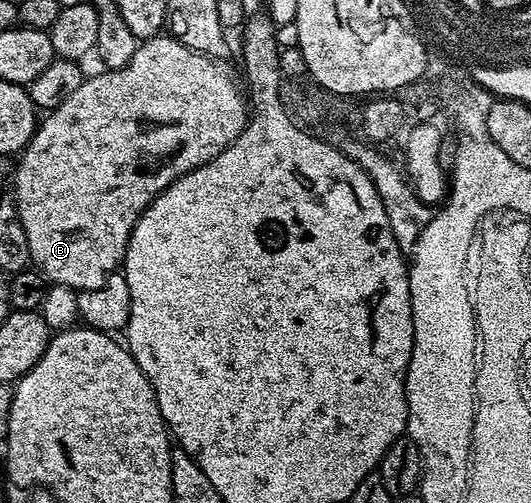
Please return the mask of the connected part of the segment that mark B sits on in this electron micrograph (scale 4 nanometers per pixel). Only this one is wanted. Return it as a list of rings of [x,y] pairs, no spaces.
[[[159,34],[153,36],[150,40],[144,40],[139,43],[135,50],[132,60],[128,62],[122,69],[112,69],[110,71],[102,70],[99,76],[87,75],[83,79],[80,90],[76,90],[76,94],[72,94],[64,101],[62,105],[70,110],[74,110],[74,116],[78,114],[78,118],[92,118],[92,122],[100,122],[100,138],[102,140],[102,152],[100,152],[100,170],[92,170],[92,192],[84,194],[86,196],[86,206],[68,206],[68,212],[62,212],[62,216],[52,216],[52,218],[44,218],[44,216],[30,216],[30,218],[19,218],[23,223],[25,237],[28,238],[28,250],[33,267],[46,277],[47,281],[54,284],[63,284],[75,290],[92,290],[104,286],[104,282],[113,272],[119,271],[120,265],[126,258],[126,247],[130,241],[132,230],[136,226],[136,222],[142,217],[142,212],[150,203],[161,194],[166,187],[172,182],[179,180],[184,174],[188,174],[192,170],[196,170],[200,166],[204,166],[208,162],[212,162],[212,158],[216,158],[216,154],[220,154],[232,142],[236,142],[236,138],[246,129],[248,123],[248,104],[238,93],[238,88],[234,85],[234,72],[230,68],[225,68],[225,63],[219,62],[215,57],[205,56],[199,52],[193,52],[188,46],[184,46],[180,41],[174,39],[169,34]]]

